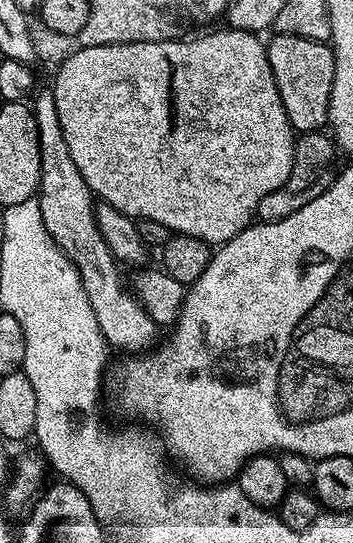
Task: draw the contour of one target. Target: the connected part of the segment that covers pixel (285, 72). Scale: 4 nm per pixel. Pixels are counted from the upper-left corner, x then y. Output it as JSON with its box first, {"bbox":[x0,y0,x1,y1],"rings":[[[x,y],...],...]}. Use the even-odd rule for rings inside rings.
{"bbox":[266,34,334,132],"rings":[[[273,34],[271,38],[266,43],[270,69],[293,132],[321,130],[328,121],[330,89],[334,89],[334,53],[331,46],[293,35]]]}

